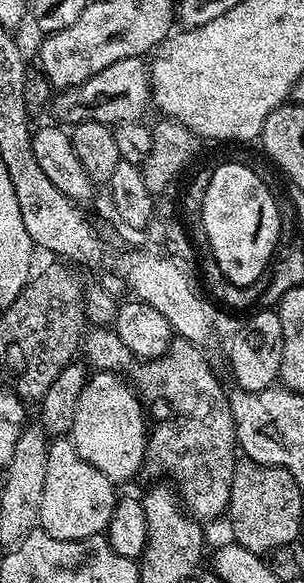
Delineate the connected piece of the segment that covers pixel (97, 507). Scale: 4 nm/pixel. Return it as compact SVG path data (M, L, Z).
M58 437L48 449L48 470L44 472L44 498L40 501L41 530L57 539L88 539L103 534L112 517L116 498L116 484L100 469L88 465L80 453L76 453L69 438Z

